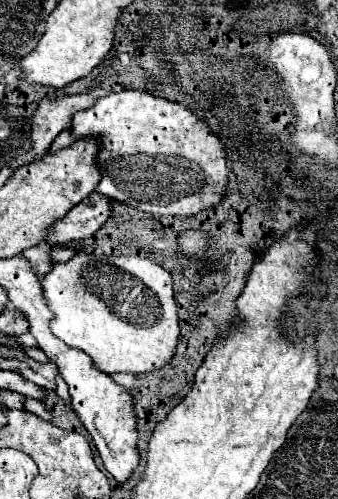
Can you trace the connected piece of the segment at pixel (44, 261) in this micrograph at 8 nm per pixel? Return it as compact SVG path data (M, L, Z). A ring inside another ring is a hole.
M40 243L36 247L30 247L22 253L22 257L28 259L30 267L34 267L36 275L38 277L44 277L46 271L52 267L52 261L50 261L50 245L46 247L46 243Z

